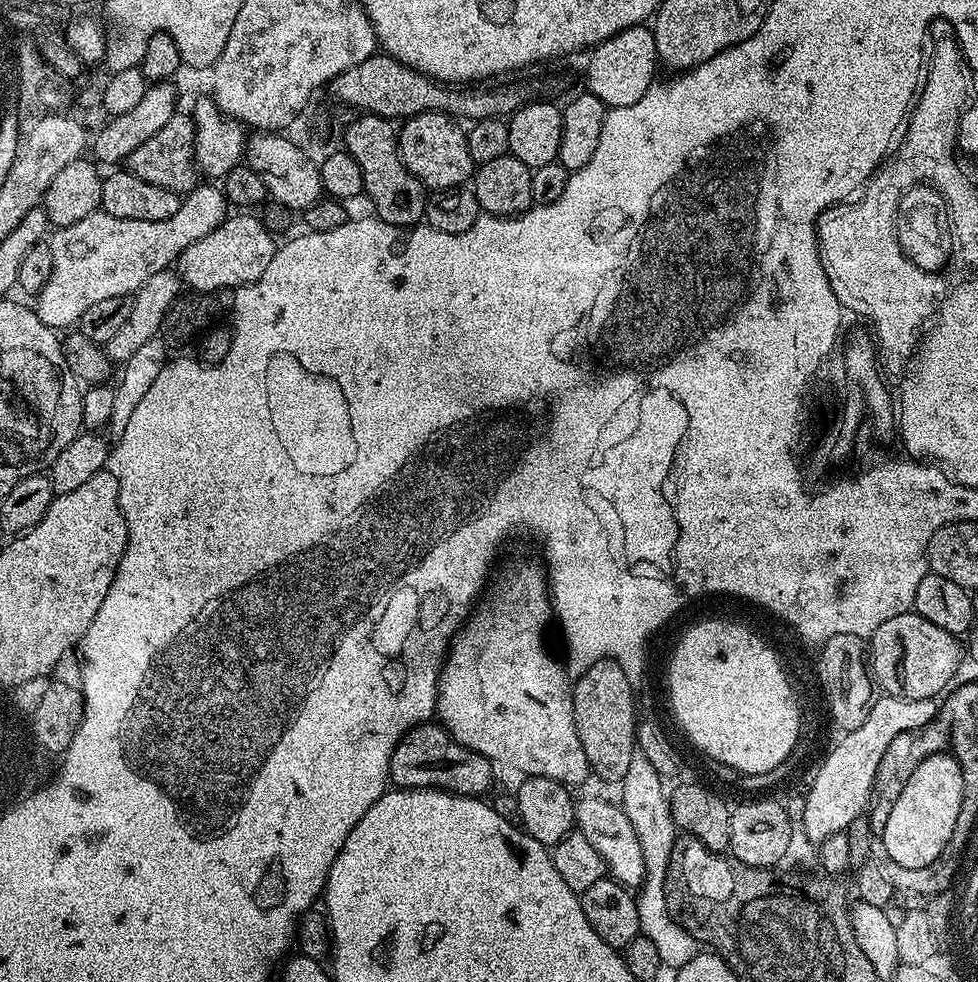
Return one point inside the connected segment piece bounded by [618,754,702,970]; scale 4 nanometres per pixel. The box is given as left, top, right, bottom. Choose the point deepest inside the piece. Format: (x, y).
(642, 797)

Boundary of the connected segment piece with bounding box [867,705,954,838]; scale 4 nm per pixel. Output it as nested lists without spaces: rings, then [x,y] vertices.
[[[947,705],[937,709],[936,716],[924,728],[910,732],[903,732],[890,742],[882,762],[879,763],[872,798],[868,807],[867,817],[871,832],[876,838],[883,837],[886,828],[886,817],[890,816],[894,803],[898,800],[898,794],[902,787],[909,781],[910,775],[918,766],[918,762],[932,756],[934,753],[947,751],[951,747],[952,738],[952,710]]]

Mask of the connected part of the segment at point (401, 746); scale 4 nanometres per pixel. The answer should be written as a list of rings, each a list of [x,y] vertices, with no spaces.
[[[436,722],[416,725],[394,746],[388,767],[389,781],[397,789],[435,788],[455,796],[483,797],[492,784],[494,765],[485,756],[453,740],[447,729]]]

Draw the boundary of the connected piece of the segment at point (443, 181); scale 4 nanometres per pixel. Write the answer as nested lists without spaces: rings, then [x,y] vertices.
[[[423,112],[407,117],[398,128],[398,147],[406,170],[410,170],[425,189],[459,188],[473,179],[474,165],[468,137],[465,129],[451,116],[441,112]]]

